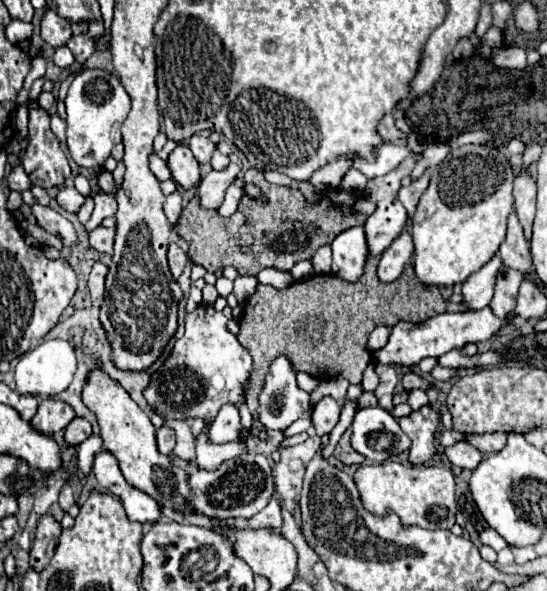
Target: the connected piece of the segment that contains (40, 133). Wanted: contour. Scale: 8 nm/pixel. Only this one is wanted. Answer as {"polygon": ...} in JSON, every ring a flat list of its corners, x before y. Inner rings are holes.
{"polygon":[[32,100,28,104,28,146,26,146,24,156,22,156,22,166,28,174,28,178,32,180,32,184,42,186,46,190,52,186,60,188,70,178,68,158,60,146,60,140,50,130,50,114,44,108,40,108,36,100]]}

